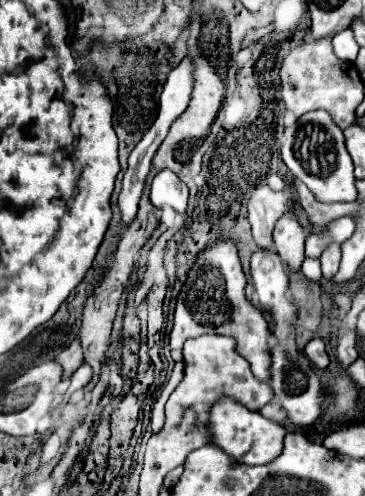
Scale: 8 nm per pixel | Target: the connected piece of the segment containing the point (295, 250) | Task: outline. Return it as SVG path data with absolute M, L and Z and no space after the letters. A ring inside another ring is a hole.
M284 214L274 228L274 250L286 264L288 272L294 272L302 266L304 260L304 240L306 232L298 222L296 214Z

